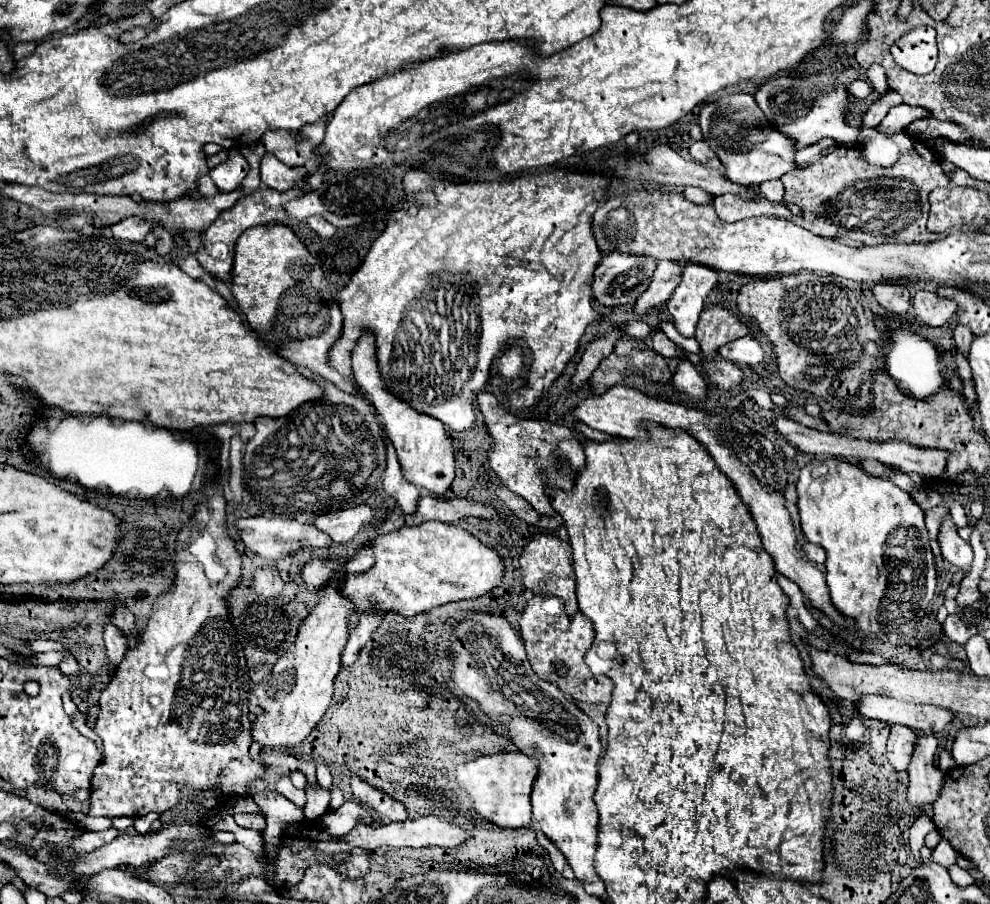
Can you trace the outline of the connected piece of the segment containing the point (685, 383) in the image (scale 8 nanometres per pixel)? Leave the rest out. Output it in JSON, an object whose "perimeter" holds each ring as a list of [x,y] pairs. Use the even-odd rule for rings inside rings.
{"perimeter":[[[689,360],[679,362],[677,374],[673,376],[673,384],[675,384],[675,390],[687,392],[691,398],[697,398],[697,400],[705,398],[707,384],[705,384],[703,376],[695,370],[695,366]]]}

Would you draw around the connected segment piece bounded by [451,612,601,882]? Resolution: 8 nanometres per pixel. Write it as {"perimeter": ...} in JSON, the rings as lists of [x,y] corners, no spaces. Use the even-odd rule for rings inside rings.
{"perimeter":[[[473,612],[469,620],[459,624],[453,632],[453,654],[451,654],[451,672],[459,690],[479,702],[481,712],[491,720],[501,720],[509,728],[509,738],[517,750],[539,760],[539,776],[533,786],[531,804],[533,818],[539,824],[541,832],[561,850],[567,864],[571,866],[575,878],[581,882],[597,882],[599,876],[593,868],[593,856],[597,848],[597,808],[593,804],[593,792],[597,788],[597,764],[601,756],[601,740],[597,724],[585,716],[575,702],[565,696],[555,684],[541,680],[523,650],[521,638],[509,626],[503,616],[491,616],[483,612]]]}

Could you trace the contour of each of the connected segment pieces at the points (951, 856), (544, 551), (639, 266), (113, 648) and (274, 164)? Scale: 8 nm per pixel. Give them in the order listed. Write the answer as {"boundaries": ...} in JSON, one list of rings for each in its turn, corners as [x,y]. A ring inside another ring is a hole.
{"boundaries":[[[[939,842],[939,844],[937,844],[937,848],[933,850],[931,860],[933,860],[935,864],[939,864],[939,866],[949,868],[949,866],[957,864],[957,856],[959,856],[959,854],[951,848],[951,844],[949,844],[949,842]]],[[[535,534],[525,546],[519,562],[525,588],[529,588],[533,594],[553,594],[563,598],[567,614],[579,612],[575,598],[575,572],[571,566],[571,544],[567,540],[561,540],[553,534]]],[[[611,252],[595,270],[593,296],[603,306],[635,304],[637,296],[649,286],[653,272],[655,260],[649,260],[649,256]],[[613,286],[619,286],[619,292],[613,290]]],[[[113,620],[105,626],[105,646],[107,646],[107,664],[117,668],[127,652],[127,638],[119,628],[113,626]]],[[[273,154],[263,156],[259,172],[261,172],[261,182],[267,188],[273,188],[273,190],[279,190],[279,192],[293,188],[293,184],[305,186],[305,178],[309,174],[307,168],[303,168],[303,166],[291,168],[287,164],[281,164],[281,160],[277,160]]]]}

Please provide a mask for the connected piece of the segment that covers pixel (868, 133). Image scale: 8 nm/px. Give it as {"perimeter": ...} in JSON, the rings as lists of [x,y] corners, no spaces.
{"perimeter":[[[863,128],[861,130],[861,140],[865,140],[863,156],[869,164],[879,164],[879,166],[891,166],[899,158],[899,148],[891,140],[891,136],[879,132],[877,128]]]}

